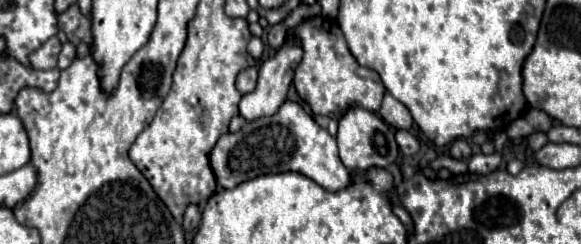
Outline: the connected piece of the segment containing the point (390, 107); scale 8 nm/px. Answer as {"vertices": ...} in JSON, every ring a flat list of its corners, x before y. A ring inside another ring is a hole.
{"vertices":[[386,94,386,102,380,106,380,116,384,118,386,124,400,128,400,130,410,130,410,126,412,126,408,108,390,94]]}

